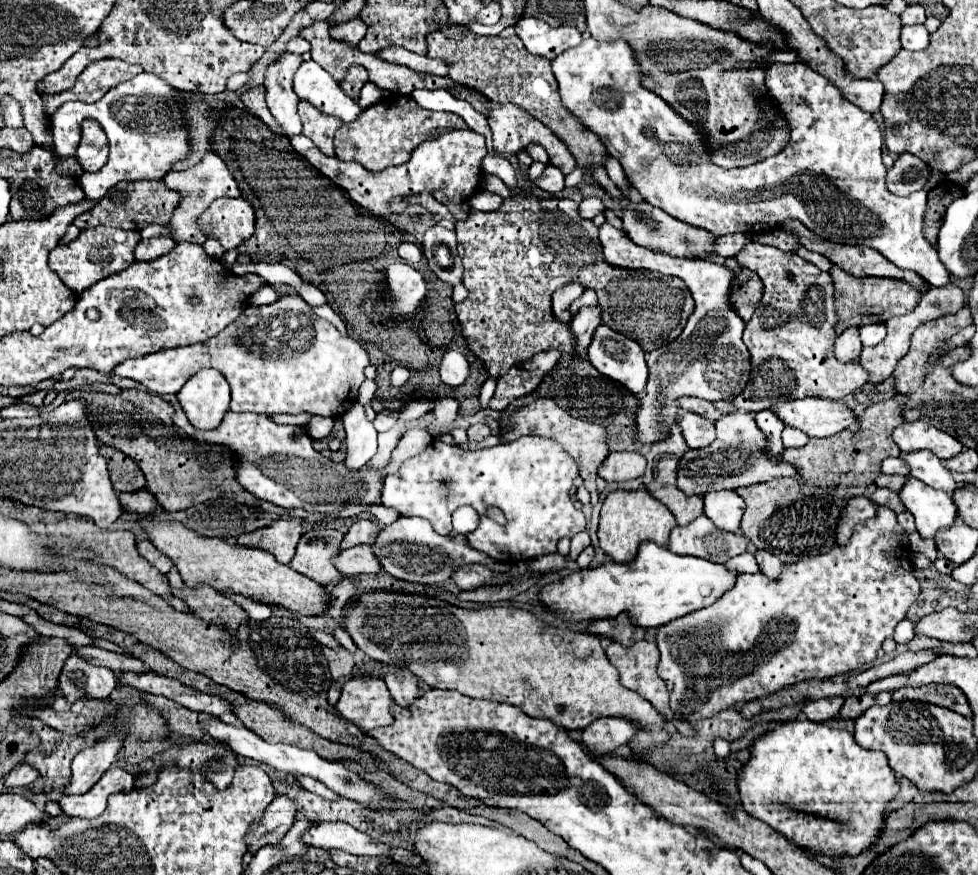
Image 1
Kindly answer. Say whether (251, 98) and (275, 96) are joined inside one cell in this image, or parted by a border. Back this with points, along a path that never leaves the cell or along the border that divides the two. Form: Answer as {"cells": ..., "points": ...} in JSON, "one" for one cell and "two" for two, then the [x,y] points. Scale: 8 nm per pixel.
{"cells":"two","points":[[263,84],[266,90],[265,100],[268,109],[270,110],[270,113],[272,113],[272,115],[274,116],[276,123],[278,123],[280,132]]}

